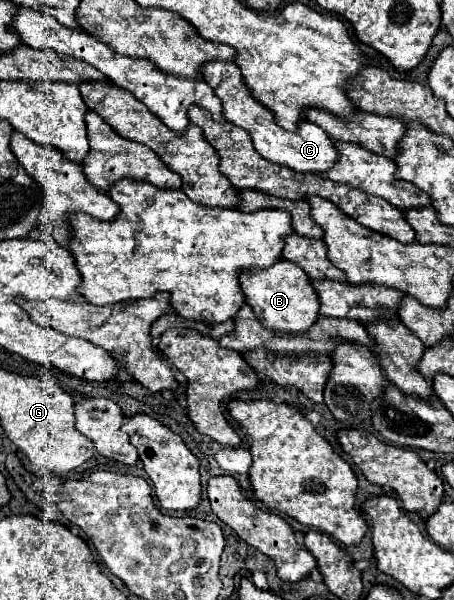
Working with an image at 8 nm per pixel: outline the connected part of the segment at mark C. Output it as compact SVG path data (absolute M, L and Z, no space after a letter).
M208 61L204 63L204 67L200 69L204 81L214 89L214 93L220 97L222 101L222 113L224 119L234 123L236 127L242 127L244 131L248 131L254 149L272 163L280 163L286 165L294 171L302 171L302 173L324 173L328 171L334 163L336 163L336 149L330 143L330 137L314 123L310 123L308 119L300 121L298 131L286 131L280 129L272 117L272 113L260 105L256 99L250 97L246 85L242 83L242 73L238 69L238 65L234 61Z

